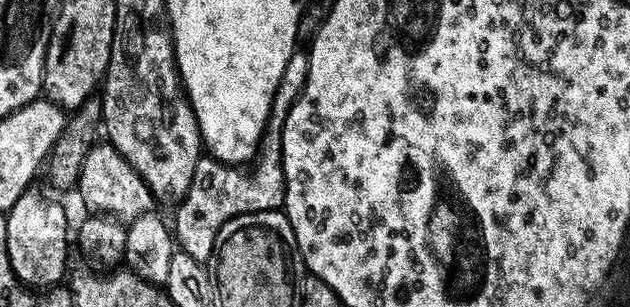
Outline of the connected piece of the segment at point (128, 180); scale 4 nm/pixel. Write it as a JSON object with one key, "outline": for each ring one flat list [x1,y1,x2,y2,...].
{"outline":[[97,144,92,147,82,164,79,190,88,212,116,218,125,224,138,220,138,216,143,214,153,213,158,206,150,188,146,188,146,180,142,180,142,176,138,176,138,172,134,172,134,168,130,168,128,161,110,144]]}

